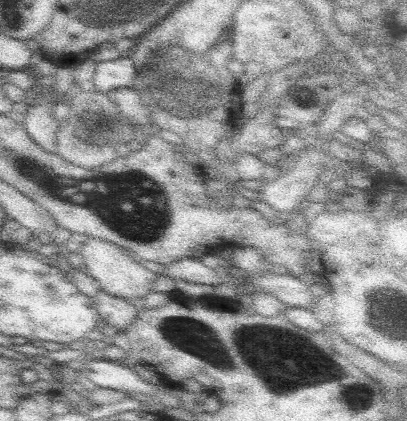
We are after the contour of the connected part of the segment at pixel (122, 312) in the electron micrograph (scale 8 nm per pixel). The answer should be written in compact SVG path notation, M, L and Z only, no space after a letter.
M101 288L97 291L96 307L104 328L117 327L122 332L135 322L139 311L131 301L111 296Z

